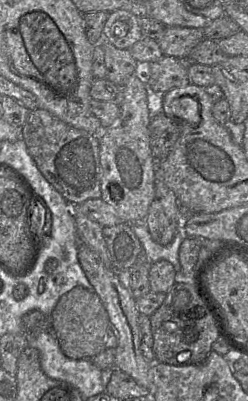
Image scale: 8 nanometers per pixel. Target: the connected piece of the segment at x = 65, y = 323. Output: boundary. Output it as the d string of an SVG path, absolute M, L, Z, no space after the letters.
M76 286L62 295L50 316L50 330L68 358L91 359L102 352L106 342L106 331L110 326L108 314L99 298L91 289Z

